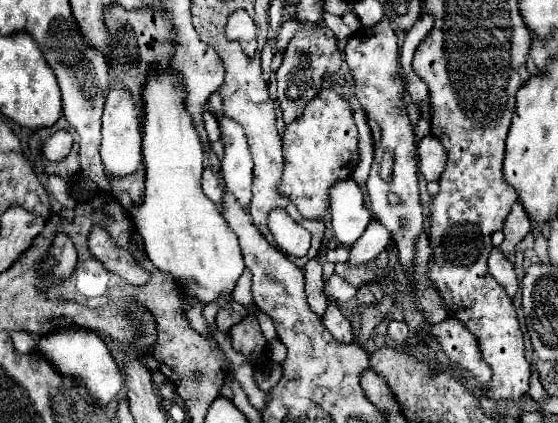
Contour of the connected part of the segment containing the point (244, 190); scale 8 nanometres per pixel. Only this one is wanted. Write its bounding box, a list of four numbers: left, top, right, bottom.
[219,116,251,208]

